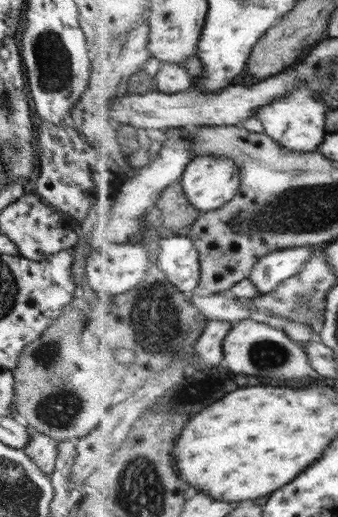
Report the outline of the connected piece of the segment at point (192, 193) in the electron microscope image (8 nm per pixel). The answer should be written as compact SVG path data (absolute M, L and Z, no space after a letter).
M196 156L189 164L180 181L189 201L203 213L223 207L233 200L241 188L243 174L234 159L218 156Z

